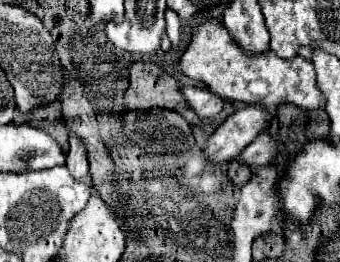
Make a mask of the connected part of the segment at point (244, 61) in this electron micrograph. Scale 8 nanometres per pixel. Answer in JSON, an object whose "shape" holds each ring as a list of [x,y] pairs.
{"shape":[[[204,20],[192,32],[192,42],[180,60],[180,72],[188,78],[202,80],[212,92],[228,100],[262,104],[270,110],[282,102],[292,102],[300,108],[324,108],[324,96],[316,86],[316,74],[310,60],[302,56],[282,60],[274,52],[246,56],[230,38],[228,30],[216,20]]]}

